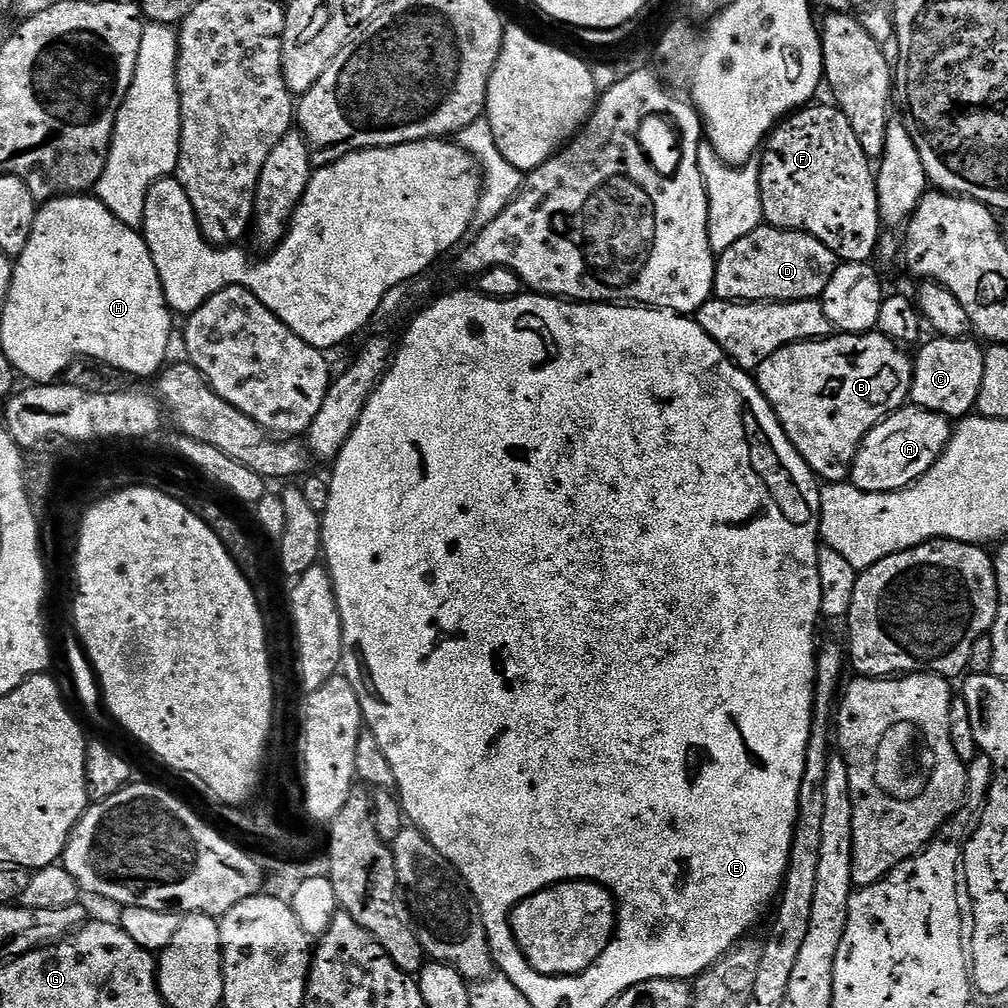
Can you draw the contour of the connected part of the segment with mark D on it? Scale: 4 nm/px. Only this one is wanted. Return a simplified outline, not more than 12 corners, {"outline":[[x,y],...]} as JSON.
{"outline":[[761,226],[716,256],[717,300],[823,297],[818,238]]}

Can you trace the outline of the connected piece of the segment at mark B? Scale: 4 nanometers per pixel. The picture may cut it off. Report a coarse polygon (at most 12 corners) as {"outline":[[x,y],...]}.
{"outline":[[877,330],[805,340],[754,379],[813,476],[847,481],[909,403]]}

